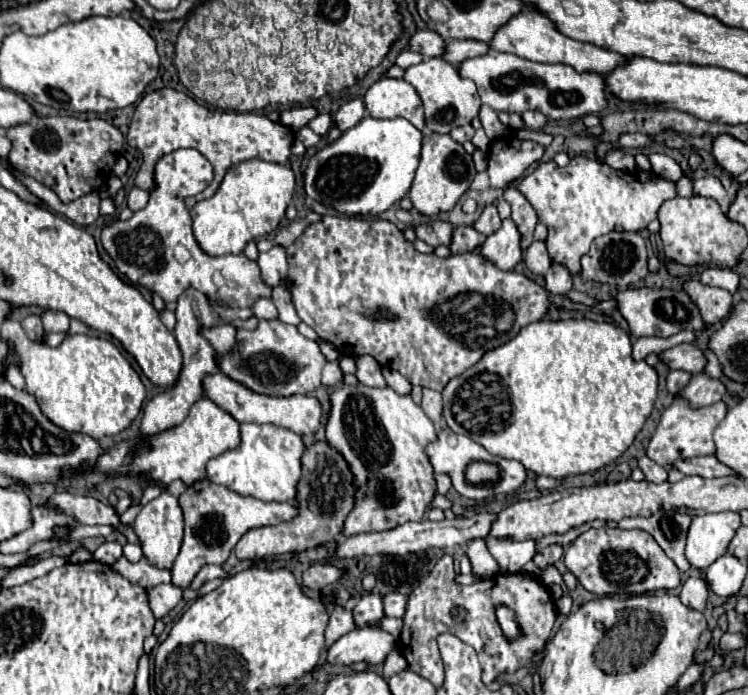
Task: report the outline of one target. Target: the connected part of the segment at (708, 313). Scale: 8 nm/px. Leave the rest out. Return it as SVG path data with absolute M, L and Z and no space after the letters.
M688 280L682 284L682 290L684 294L688 294L692 304L700 310L702 320L706 324L722 322L732 308L732 294L724 288L712 288L698 280Z

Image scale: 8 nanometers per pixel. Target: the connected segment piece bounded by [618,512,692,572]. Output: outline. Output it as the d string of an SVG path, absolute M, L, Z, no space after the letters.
M656 512L648 518L622 518L618 522L618 526L624 530L638 528L638 530L652 534L652 538L658 542L658 546L666 552L666 556L670 560L674 560L674 564L682 572L686 572L686 570L690 570L690 564L684 558L684 544L686 544L686 532L688 532L690 520L692 518L682 512L674 512L674 514Z

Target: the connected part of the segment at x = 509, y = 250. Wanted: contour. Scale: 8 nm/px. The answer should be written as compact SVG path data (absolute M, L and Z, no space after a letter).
M504 220L502 228L486 238L486 242L482 244L482 256L498 264L498 268L502 270L512 270L522 262L522 234L514 220Z

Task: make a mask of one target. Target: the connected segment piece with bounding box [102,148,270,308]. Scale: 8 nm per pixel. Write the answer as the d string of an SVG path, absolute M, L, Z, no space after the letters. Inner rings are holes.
M174 150L166 156L162 156L156 162L154 168L154 188L150 192L150 200L148 204L134 212L134 216L126 222L116 220L112 224L108 224L102 230L102 246L106 248L106 252L110 254L110 258L114 260L116 268L136 286L146 286L148 290L156 292L164 302L174 302L178 300L178 296L188 288L194 286L200 292L206 292L206 296L210 300L220 300L230 308L248 308L252 306L258 298L262 296L270 296L270 288L266 288L266 284L262 284L262 278L258 276L258 266L254 264L254 260L248 260L244 254L226 254L226 256L208 256L196 242L194 234L192 234L192 220L188 214L188 208L184 204L184 198L194 196L196 192L202 192L212 180L212 164L198 152L198 150Z

